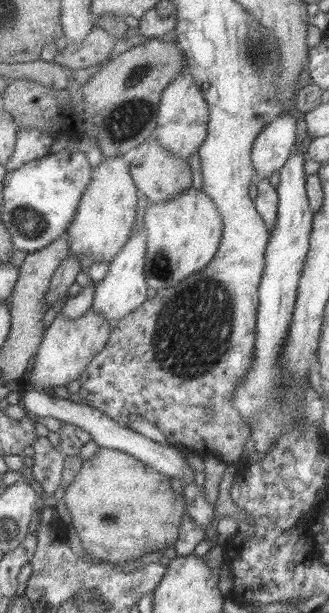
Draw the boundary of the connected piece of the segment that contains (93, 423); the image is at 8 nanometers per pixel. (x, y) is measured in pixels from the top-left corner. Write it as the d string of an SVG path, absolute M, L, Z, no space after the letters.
M32 389L26 391L26 393L20 393L19 405L23 408L26 414L29 414L35 419L40 419L44 416L50 416L50 418L56 418L60 422L66 424L73 424L82 430L85 430L91 438L92 442L95 442L102 448L109 448L124 452L147 464L150 468L160 471L162 474L168 475L170 478L175 477L180 480L184 480L184 483L192 481L193 471L190 466L184 461L184 457L172 447L171 444L161 445L126 426L120 426L116 424L116 421L112 421L109 416L101 413L99 410L92 408L84 403L74 403L69 399L61 399L53 394L44 393Z

